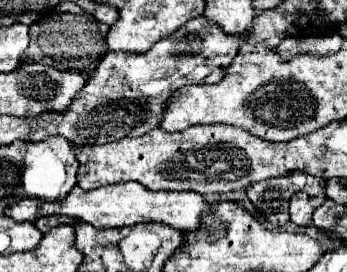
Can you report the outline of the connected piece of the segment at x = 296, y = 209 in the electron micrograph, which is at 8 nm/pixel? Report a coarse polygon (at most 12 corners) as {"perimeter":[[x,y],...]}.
{"perimeter":[[307,193],[291,197],[293,223],[311,225],[313,211],[323,205],[325,197]]}

